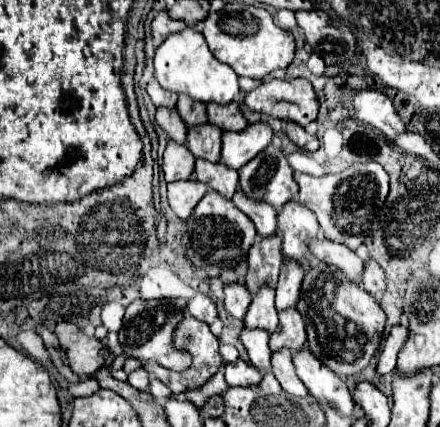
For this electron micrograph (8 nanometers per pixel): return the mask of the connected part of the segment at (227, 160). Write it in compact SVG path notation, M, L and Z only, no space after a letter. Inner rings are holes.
M266 122L248 124L242 132L224 132L222 164L232 170L240 170L270 144L272 134L274 132Z

